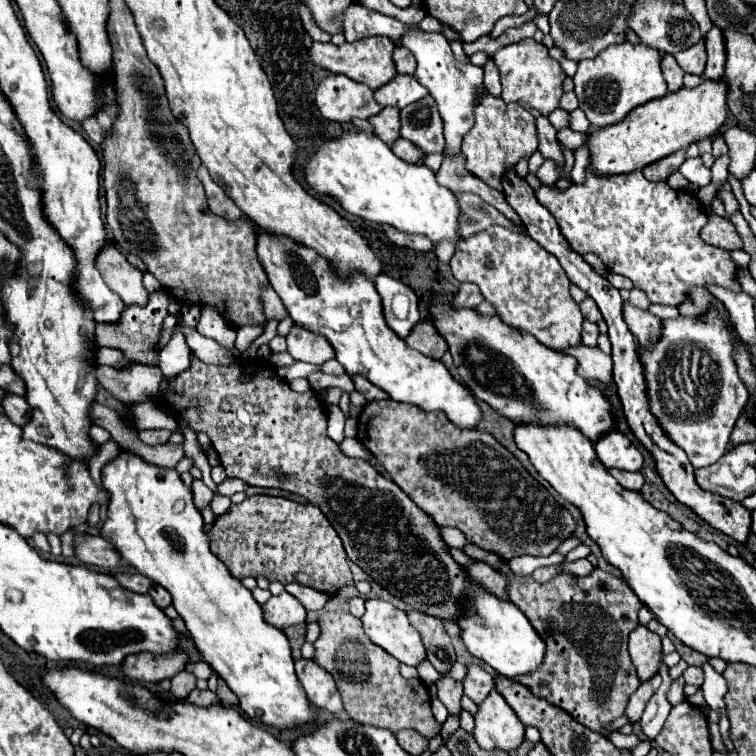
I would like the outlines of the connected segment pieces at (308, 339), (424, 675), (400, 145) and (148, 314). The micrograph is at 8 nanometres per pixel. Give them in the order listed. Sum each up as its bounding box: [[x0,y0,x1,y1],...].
[[286,326,334,364],[418,660,440,684],[392,138,424,162],[96,290,168,364]]

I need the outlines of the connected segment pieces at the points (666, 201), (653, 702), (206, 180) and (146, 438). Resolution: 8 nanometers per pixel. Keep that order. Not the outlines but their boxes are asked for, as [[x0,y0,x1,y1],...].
[[536,168,742,306],[640,662,674,740],[196,168,242,220],[138,430,170,444]]

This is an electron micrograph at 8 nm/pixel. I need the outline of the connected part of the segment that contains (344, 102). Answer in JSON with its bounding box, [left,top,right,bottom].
[316,74,382,122]

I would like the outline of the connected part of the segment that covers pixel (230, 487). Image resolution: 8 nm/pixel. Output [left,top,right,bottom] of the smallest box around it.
[218,478,248,496]

